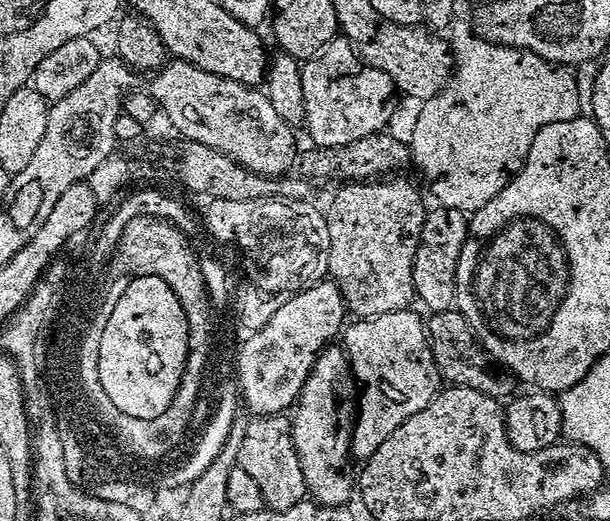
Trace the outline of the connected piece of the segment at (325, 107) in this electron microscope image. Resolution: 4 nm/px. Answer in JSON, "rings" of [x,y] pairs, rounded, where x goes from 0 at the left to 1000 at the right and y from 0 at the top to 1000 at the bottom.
{"rings":[[[562,69],[546,73],[518,109],[503,113],[492,129],[492,144],[502,200],[497,248],[511,263],[510,278],[580,276],[593,261],[625,255],[649,211],[652,175],[639,146],[595,119]]]}

